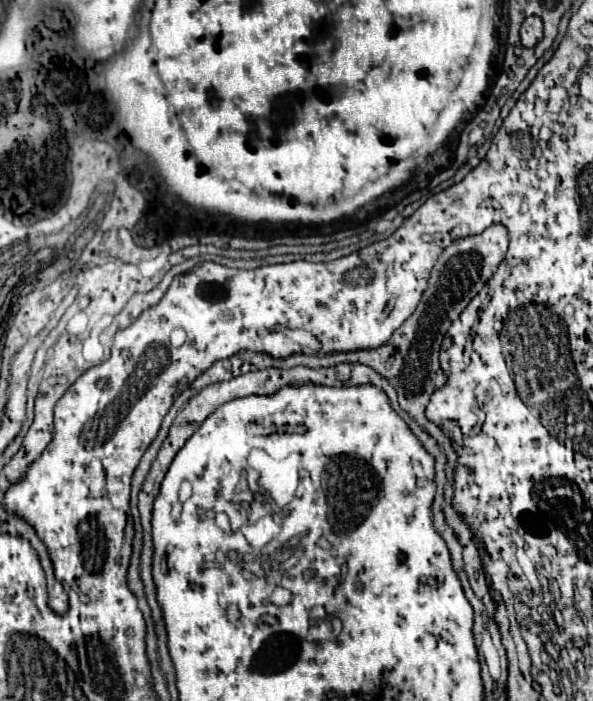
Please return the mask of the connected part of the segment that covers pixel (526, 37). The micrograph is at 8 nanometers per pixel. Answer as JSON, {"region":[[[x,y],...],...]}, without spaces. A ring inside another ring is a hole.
{"region":[[[528,16],[520,28],[520,36],[526,48],[534,48],[542,40],[542,20],[538,16]]]}

